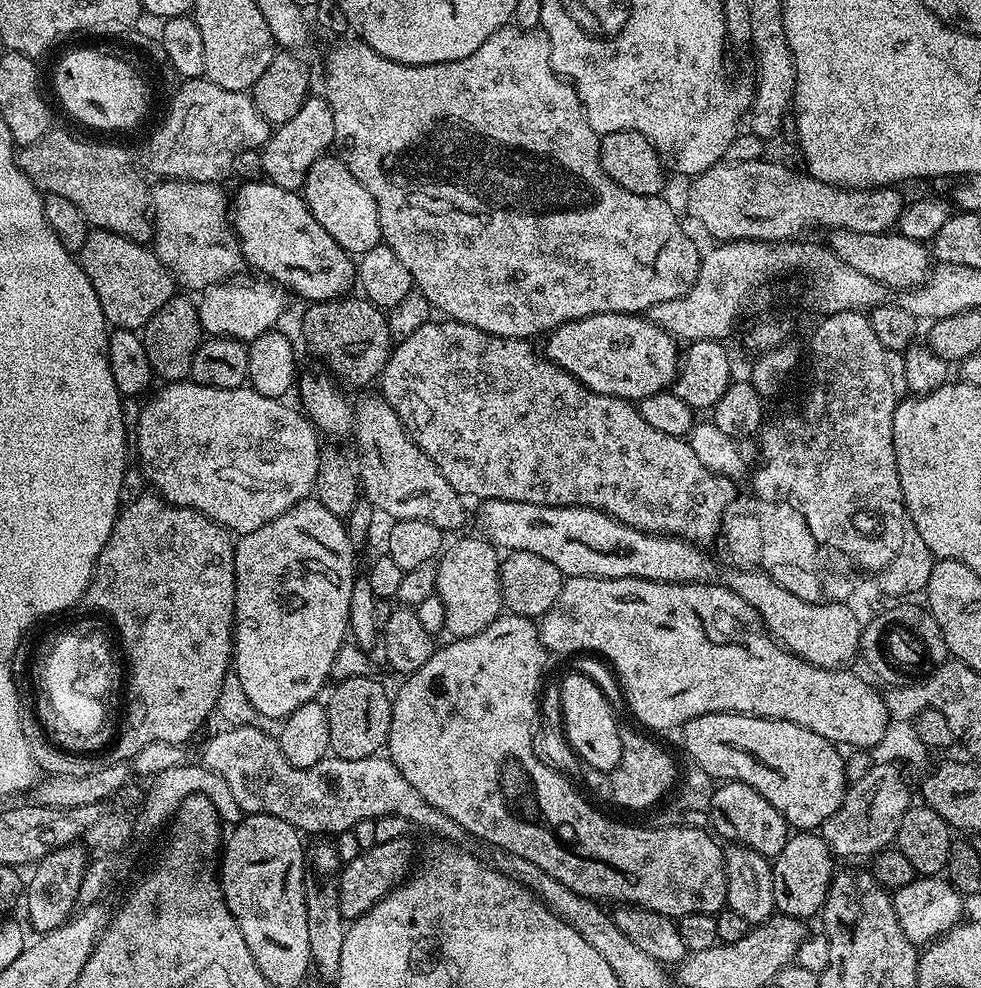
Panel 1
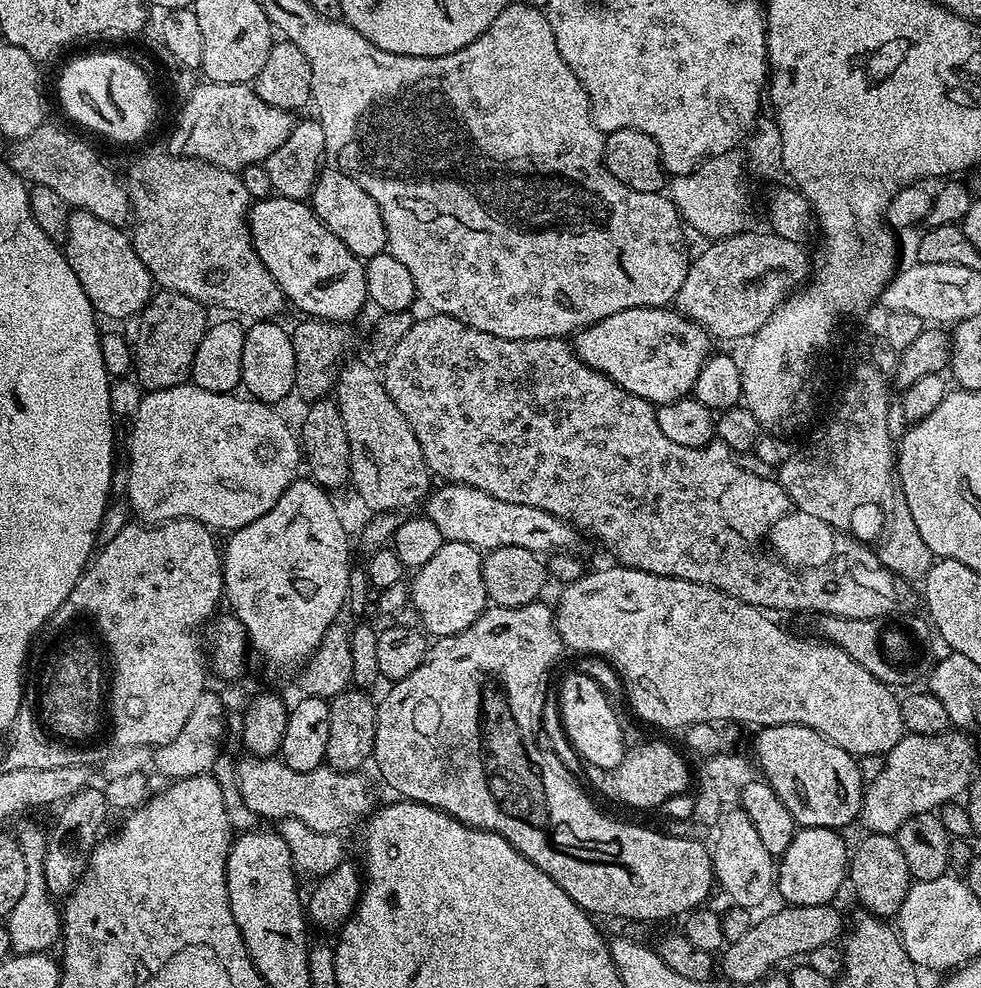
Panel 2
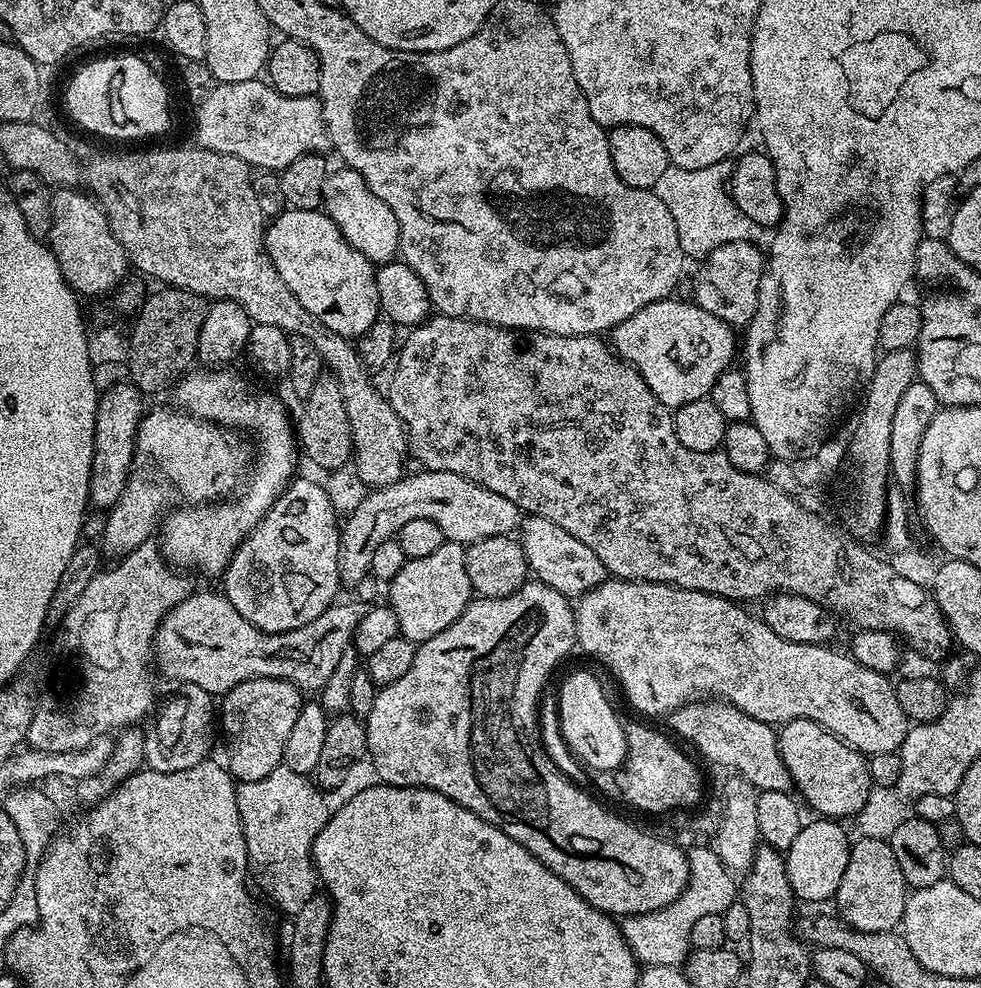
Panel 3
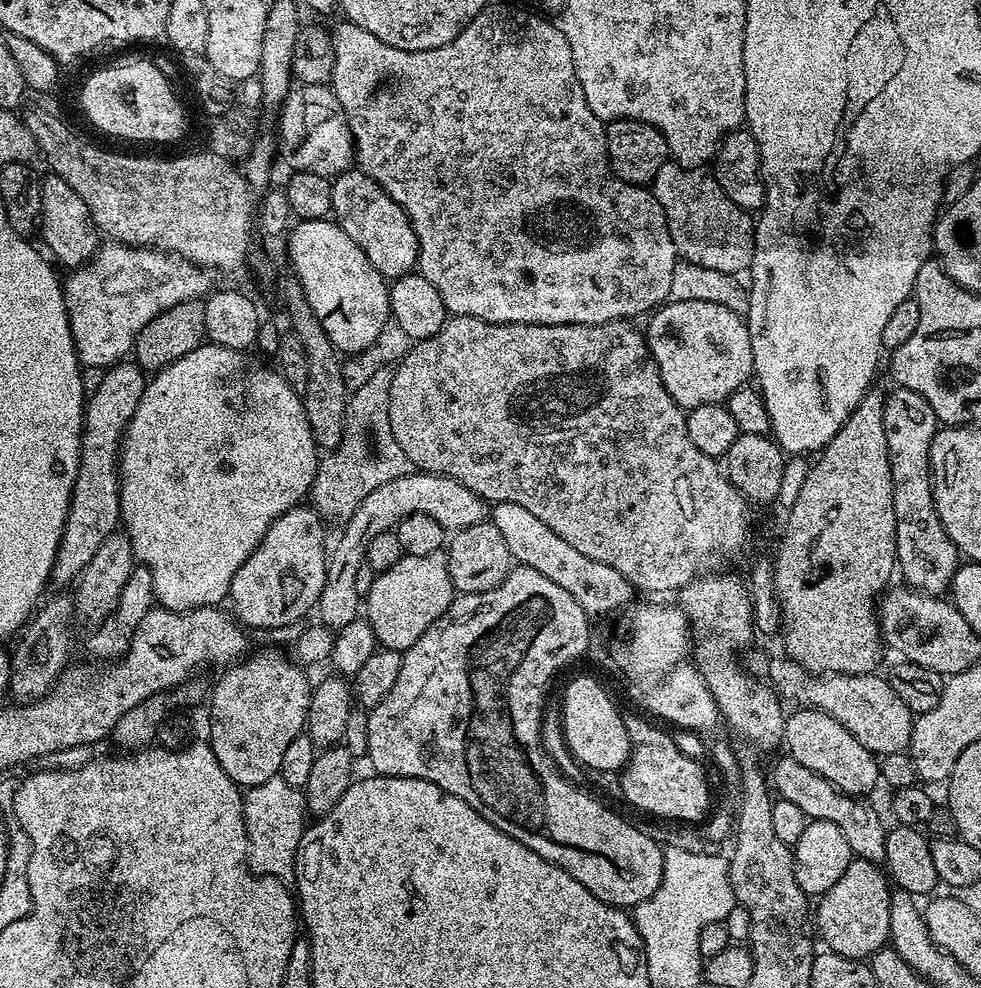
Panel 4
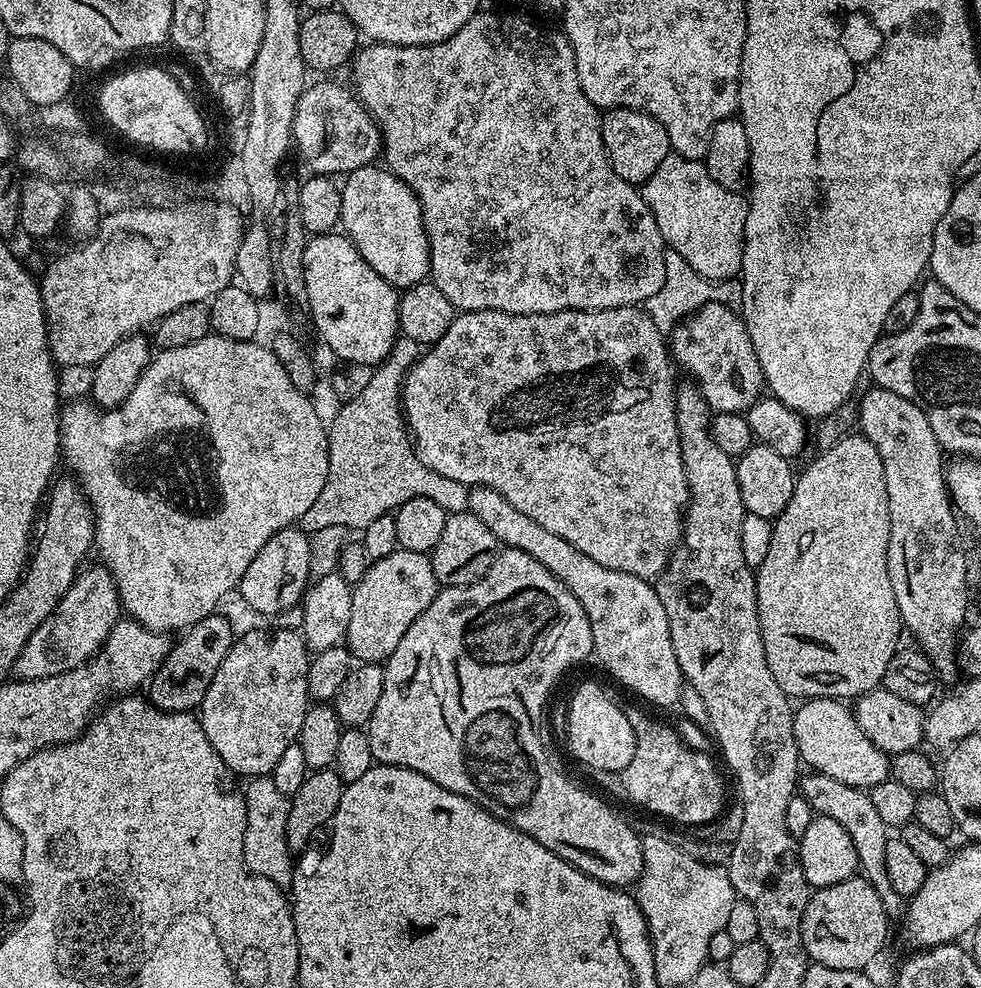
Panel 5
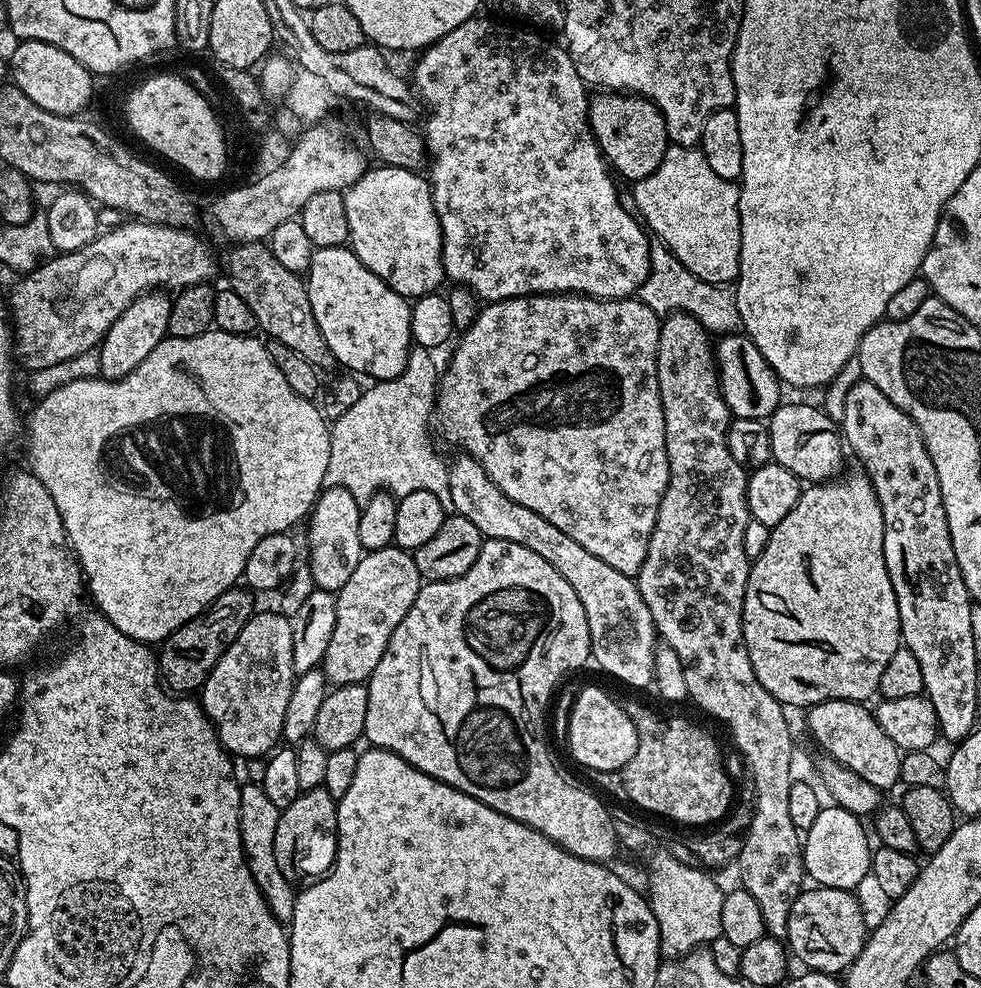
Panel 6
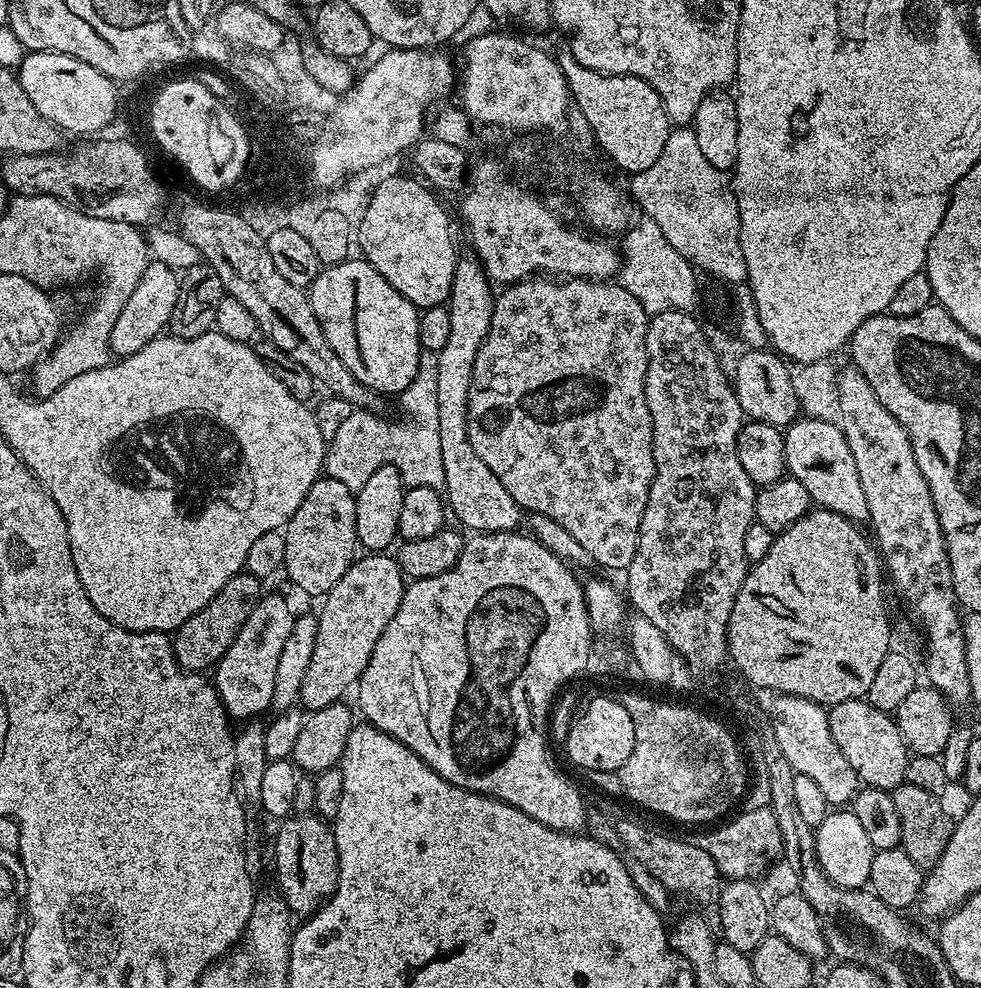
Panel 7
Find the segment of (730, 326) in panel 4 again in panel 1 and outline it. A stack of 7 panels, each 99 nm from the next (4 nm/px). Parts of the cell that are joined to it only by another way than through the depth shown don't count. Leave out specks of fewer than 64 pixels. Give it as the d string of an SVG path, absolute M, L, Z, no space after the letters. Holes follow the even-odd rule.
M607 312L581 320L571 320L547 333L544 342L543 355L562 370L566 370L566 374L578 378L578 382L582 382L591 392L633 402L644 400L650 394L671 389L676 382L676 373L680 370L682 359L681 349L674 337L666 334L666 330L654 326L643 315L630 312Z

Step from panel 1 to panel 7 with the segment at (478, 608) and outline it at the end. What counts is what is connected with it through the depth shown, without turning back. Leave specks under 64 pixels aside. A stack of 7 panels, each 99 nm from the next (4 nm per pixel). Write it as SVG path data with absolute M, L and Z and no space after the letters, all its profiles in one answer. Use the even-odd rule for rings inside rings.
M364 554L352 561L352 565L342 574L340 581L323 597L324 604L318 611L318 638L314 646L312 664L306 666L306 678L302 678L302 690L299 703L305 704L308 712L317 712L326 706L345 699L344 695L359 681L366 670L366 662L370 662L370 654L374 654L374 646L378 638L382 638L382 630L390 626L390 618L398 614L398 606L402 602L402 594L406 587L406 577L400 570L400 563L392 554Z

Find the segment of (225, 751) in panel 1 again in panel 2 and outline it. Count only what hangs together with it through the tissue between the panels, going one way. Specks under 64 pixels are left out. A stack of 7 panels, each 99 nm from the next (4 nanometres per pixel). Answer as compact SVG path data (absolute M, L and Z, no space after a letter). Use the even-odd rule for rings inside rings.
M249 754L245 755L244 758L245 760L241 759L236 766L238 790L242 790L242 802L246 802L246 806L250 806L250 810L258 818L266 816L273 822L297 820L298 822L306 822L306 826L310 826L310 830L315 832L340 834L343 833L343 828L350 827L355 820L357 822L363 821L373 811L372 792L368 789L367 782L356 772L340 772L336 768L327 766L299 772L298 770L290 770L290 766L286 766L279 758L265 758Z

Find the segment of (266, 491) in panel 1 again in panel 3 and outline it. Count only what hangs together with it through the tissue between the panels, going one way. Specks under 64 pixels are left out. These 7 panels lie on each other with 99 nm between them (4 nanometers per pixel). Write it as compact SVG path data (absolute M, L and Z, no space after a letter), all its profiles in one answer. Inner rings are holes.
M171 407L156 408L153 412L152 409L145 411L140 420L136 431L136 456L132 459L132 472L128 475L128 481L118 502L113 508L107 509L105 515L108 516L104 520L104 542L102 541L105 557L119 558L130 554L130 550L138 550L138 546L153 539L152 531L155 528L157 531L162 517L169 510L223 501L241 487L240 479L249 475L254 452L249 441L241 433L231 428L222 428L219 424L212 424L209 420L199 420L197 416L191 416L179 407Z

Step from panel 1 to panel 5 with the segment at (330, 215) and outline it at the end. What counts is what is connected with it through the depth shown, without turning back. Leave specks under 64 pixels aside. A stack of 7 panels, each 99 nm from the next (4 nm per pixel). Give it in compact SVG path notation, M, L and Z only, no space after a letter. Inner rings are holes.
M370 163L343 177L340 224L353 246L374 271L397 290L412 288L429 279L430 246L418 198L387 167Z

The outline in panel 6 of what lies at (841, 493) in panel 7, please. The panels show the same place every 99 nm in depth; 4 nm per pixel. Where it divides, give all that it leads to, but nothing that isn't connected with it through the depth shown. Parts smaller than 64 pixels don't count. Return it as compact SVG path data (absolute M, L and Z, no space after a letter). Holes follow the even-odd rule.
M784 402L772 411L766 423L770 430L772 460L786 466L786 470L802 482L827 482L845 467L846 445L838 431L837 421L835 424L822 409L812 404Z

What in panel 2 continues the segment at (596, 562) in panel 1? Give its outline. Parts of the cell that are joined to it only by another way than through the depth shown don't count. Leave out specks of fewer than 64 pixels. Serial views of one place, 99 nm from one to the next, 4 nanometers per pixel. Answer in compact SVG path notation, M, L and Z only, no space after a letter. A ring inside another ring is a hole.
M444 482L439 486L440 489L437 487L427 497L426 514L434 522L434 526L442 530L445 540L466 542L481 550L502 546L522 546L522 550L530 550L537 554L575 549L577 529L564 520L552 516L546 510L538 510L534 506L522 506L514 502L502 502L502 498L494 498L482 490L465 484Z

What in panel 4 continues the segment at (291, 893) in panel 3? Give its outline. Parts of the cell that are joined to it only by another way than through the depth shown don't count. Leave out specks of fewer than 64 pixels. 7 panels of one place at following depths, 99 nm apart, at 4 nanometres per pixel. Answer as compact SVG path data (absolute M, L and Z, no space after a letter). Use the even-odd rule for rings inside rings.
M276 775L243 793L244 825L248 835L248 868L258 876L291 881L296 874L296 852L300 849L306 827L306 805L301 789L290 786Z

